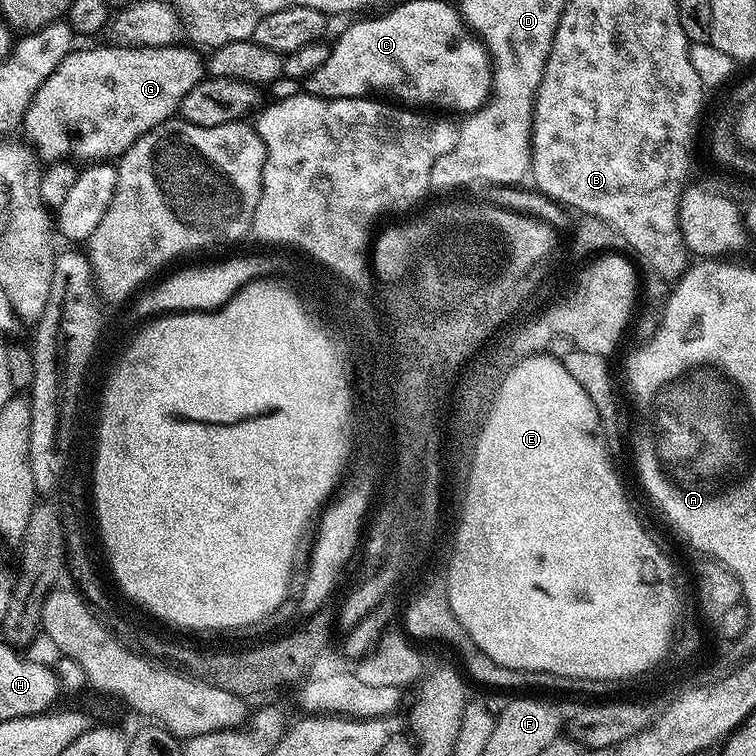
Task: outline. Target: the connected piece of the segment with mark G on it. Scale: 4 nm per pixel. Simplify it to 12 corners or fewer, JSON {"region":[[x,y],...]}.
{"region":[[77,47],[38,86],[44,162],[108,162],[205,79],[195,47]]}

